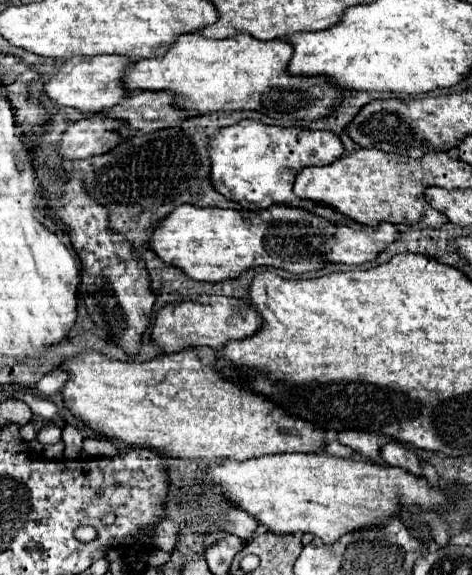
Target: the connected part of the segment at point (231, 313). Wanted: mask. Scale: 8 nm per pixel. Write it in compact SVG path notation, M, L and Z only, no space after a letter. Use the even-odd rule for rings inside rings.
M197 295L179 303L165 303L153 325L153 343L165 353L177 353L185 347L207 345L219 351L231 339L245 339L261 325L261 317L245 299L229 299L221 295Z

